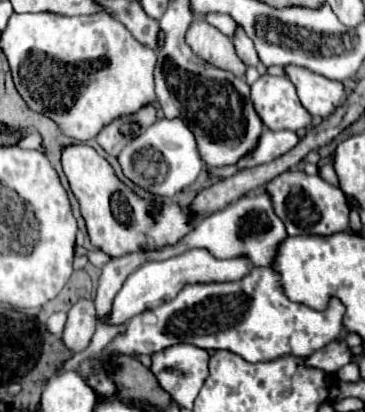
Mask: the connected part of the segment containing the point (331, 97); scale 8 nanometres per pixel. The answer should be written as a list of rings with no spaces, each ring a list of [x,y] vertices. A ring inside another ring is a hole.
[[[286,66],[286,74],[294,82],[302,106],[316,120],[324,120],[334,114],[334,110],[340,108],[348,96],[348,90],[342,82],[324,78],[300,66]]]

